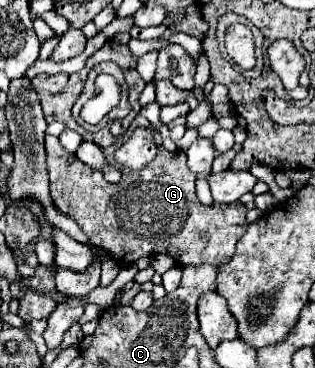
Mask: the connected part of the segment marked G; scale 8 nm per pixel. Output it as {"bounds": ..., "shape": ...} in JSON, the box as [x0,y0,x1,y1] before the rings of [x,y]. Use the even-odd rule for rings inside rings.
{"bounds":[45,115,247,267],"shape":[[[141,115],[135,119],[137,127],[153,129],[159,153],[141,171],[129,171],[119,167],[125,177],[131,175],[131,183],[125,181],[113,185],[103,179],[101,173],[91,171],[73,153],[67,153],[57,137],[45,137],[47,171],[51,181],[51,199],[55,207],[77,221],[89,241],[105,249],[119,265],[135,263],[139,257],[151,257],[165,253],[175,259],[179,267],[190,265],[223,265],[231,261],[239,237],[247,231],[245,205],[203,205],[195,195],[195,175],[187,171],[185,153],[169,153],[161,145],[159,131]]]}

